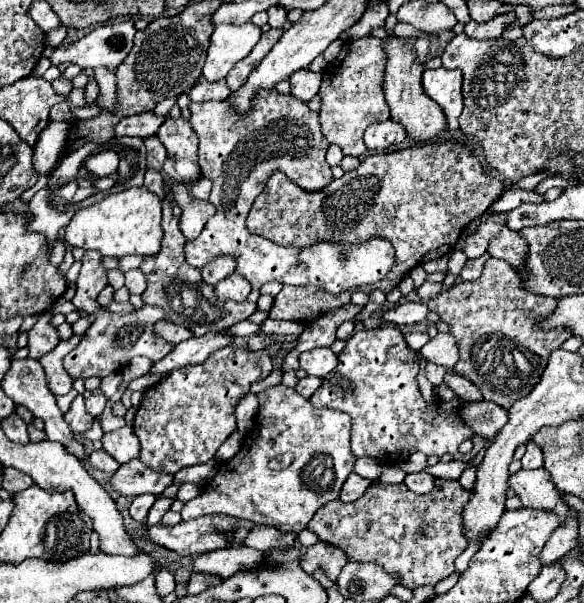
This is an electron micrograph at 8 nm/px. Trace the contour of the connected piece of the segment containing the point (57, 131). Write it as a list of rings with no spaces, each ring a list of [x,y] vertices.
[[[67,120],[49,122],[39,134],[37,144],[33,146],[33,168],[39,178],[47,176],[61,160],[69,142],[69,128],[71,124]]]

